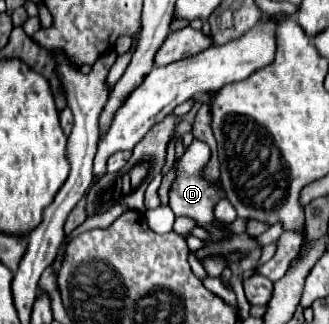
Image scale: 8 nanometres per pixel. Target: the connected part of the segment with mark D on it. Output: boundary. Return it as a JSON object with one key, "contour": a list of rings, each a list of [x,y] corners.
{"contour":[[[192,140],[192,144],[184,150],[184,154],[174,160],[174,182],[172,182],[172,188],[170,188],[170,208],[176,216],[188,216],[192,218],[200,228],[204,228],[210,236],[208,242],[220,242],[220,240],[226,240],[230,238],[230,230],[228,230],[228,224],[218,220],[214,216],[214,206],[220,202],[222,198],[222,184],[220,180],[216,182],[210,182],[206,176],[204,176],[204,170],[206,170],[206,164],[210,160],[210,148],[208,144],[200,142],[200,140]]]}

